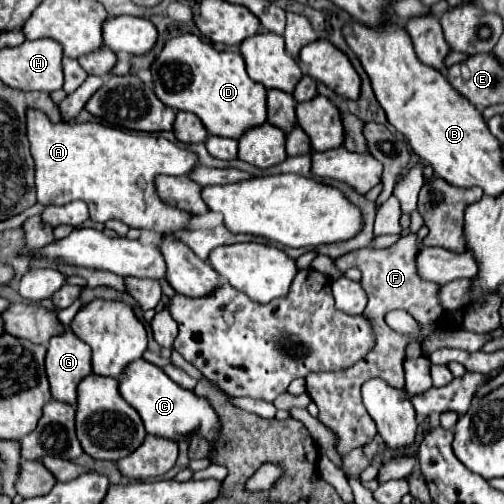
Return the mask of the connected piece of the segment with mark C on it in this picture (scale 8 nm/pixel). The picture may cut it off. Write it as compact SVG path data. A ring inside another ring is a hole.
M140 359L140 361L132 361L132 365L128 365L128 369L124 369L122 375L126 375L126 377L120 379L118 391L124 397L124 401L128 405L132 405L138 411L138 415L142 417L142 421L146 425L146 433L174 439L174 441L188 437L192 433L202 433L210 441L216 439L220 421L218 421L214 409L210 407L210 403L202 397L196 397L192 391L176 385L160 367Z

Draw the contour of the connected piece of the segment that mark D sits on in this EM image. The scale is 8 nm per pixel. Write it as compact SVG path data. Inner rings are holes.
M186 33L166 41L160 55L150 65L150 73L154 77L156 97L160 97L160 101L172 109L198 115L210 135L238 139L246 129L266 123L266 89L248 77L244 59L238 51L216 51L214 45L204 43L192 33Z

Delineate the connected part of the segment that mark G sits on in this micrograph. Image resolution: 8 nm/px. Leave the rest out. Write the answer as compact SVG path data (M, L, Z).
M70 329L52 337L46 351L46 375L52 399L76 405L76 387L90 373L90 349L84 341Z

